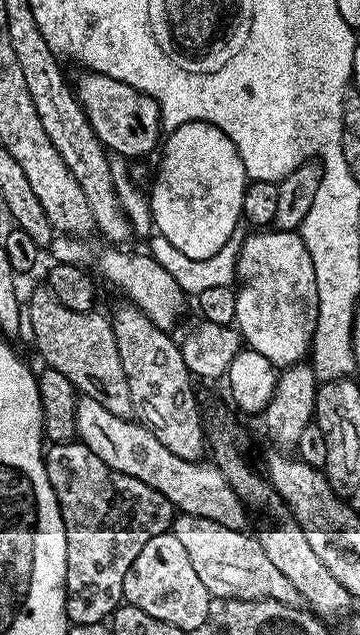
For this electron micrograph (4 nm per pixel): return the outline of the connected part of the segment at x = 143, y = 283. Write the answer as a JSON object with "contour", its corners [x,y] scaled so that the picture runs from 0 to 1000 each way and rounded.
{"contour":[[[297,389],[272,402],[272,424],[281,433],[311,447],[347,458],[364,477],[389,485],[447,521],[486,520],[489,509],[503,502],[522,468],[489,446],[478,433],[417,403],[417,400],[356,398],[350,392]]]}

